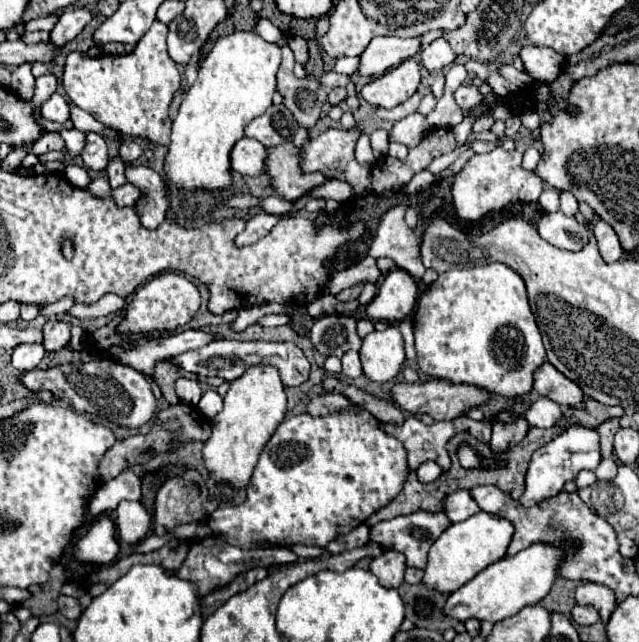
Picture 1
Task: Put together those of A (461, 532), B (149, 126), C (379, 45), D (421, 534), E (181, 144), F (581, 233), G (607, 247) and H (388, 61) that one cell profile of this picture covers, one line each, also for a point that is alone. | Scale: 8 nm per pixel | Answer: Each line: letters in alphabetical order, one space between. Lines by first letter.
A
B
C H
D
E
F
G

